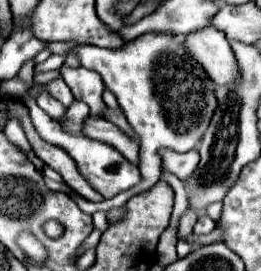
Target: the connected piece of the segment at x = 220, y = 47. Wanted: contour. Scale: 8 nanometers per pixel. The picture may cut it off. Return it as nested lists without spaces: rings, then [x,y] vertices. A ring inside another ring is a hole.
[[[208,25],[206,29],[188,33],[184,39],[184,49],[190,51],[190,57],[206,69],[208,77],[216,85],[226,85],[238,77],[234,53],[220,29]]]

